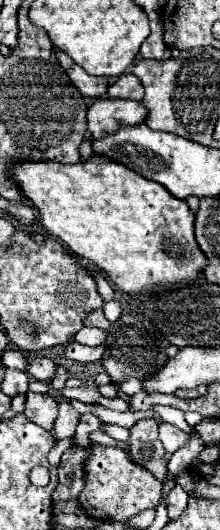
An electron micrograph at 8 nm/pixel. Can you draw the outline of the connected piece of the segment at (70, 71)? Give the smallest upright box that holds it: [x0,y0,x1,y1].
[53,49,109,97]

